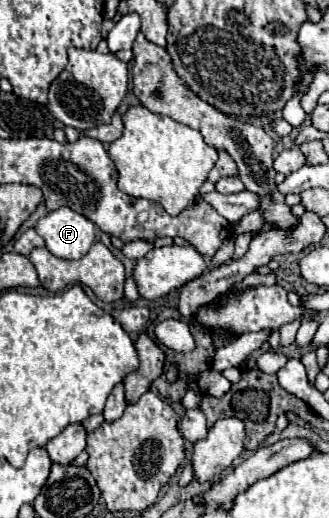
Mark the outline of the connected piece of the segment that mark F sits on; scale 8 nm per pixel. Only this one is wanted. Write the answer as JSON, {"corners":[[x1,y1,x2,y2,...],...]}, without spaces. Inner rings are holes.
{"corners":[[70,207,50,211,34,229,46,241,48,251,60,259,84,257,96,235,96,225]]}

